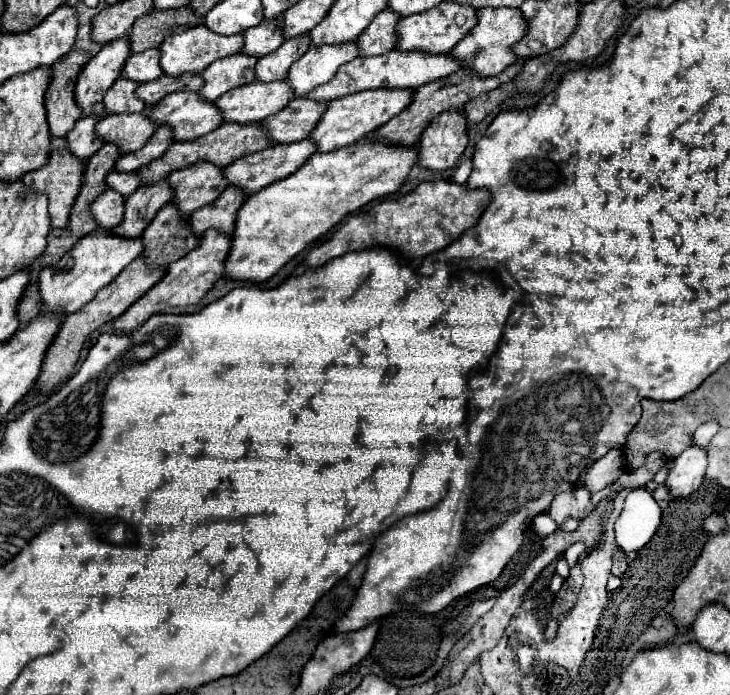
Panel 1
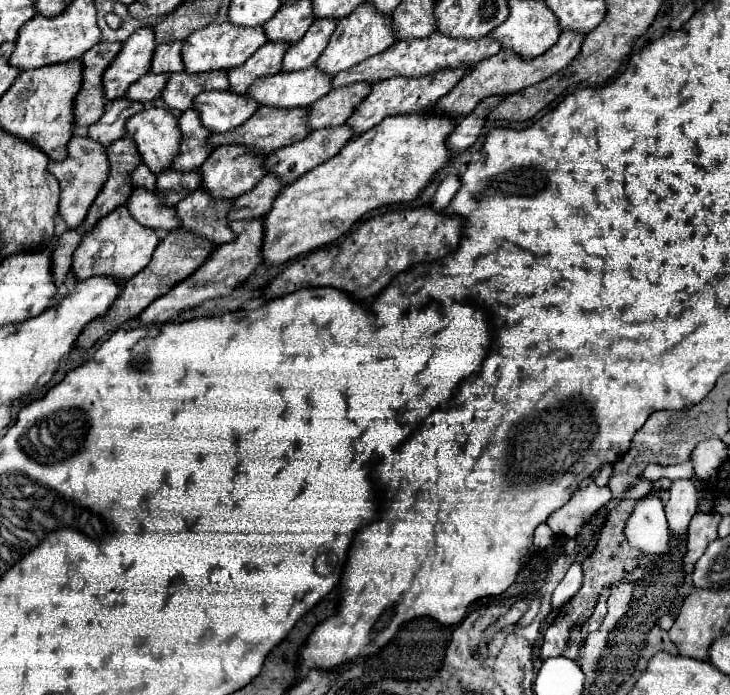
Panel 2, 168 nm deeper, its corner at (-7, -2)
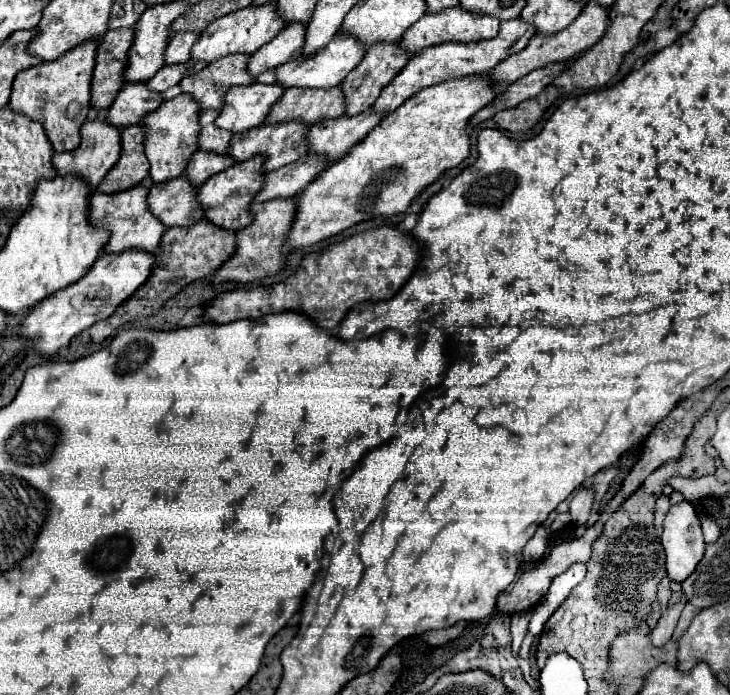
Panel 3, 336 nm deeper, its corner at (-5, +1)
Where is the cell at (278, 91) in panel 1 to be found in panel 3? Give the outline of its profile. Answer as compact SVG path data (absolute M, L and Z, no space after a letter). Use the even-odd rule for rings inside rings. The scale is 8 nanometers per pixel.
M337 33L325 47L317 49L313 55L307 57L299 57L295 61L283 63L281 67L275 69L277 73L277 83L287 87L313 87L313 89L329 89L339 85L349 71L353 71L361 59L365 55L365 47L353 37L353 35L345 35L345 33Z

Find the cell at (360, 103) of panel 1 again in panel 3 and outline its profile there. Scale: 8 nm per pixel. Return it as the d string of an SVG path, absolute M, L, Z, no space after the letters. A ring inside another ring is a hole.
M511 19L511 21L501 21L499 33L493 39L481 39L477 43L441 43L437 47L427 47L425 51L419 51L409 59L405 69L381 91L381 97L373 105L375 111L395 111L403 101L407 101L413 93L437 85L455 77L465 77L465 75L477 75L477 73L491 73L497 63L507 59L509 55L521 51L527 47L529 39L535 35L535 27L529 23L523 23L523 19Z

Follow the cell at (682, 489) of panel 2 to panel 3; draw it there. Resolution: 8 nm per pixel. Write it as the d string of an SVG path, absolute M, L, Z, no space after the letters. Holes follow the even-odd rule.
M689 501L673 505L665 517L661 545L667 553L667 575L683 583L697 567L705 553L699 517Z

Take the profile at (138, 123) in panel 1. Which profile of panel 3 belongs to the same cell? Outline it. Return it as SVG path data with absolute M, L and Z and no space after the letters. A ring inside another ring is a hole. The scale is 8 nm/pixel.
M181 93L175 99L163 101L157 111L149 113L141 121L141 125L145 127L145 155L151 163L149 175L155 183L163 183L183 175L191 155L199 151L199 145L197 145L199 131L201 131L201 125L197 121L199 113L201 113L199 103L191 95Z

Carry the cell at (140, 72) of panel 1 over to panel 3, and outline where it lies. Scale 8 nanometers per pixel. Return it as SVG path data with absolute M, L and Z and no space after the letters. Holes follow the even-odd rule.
M179 31L171 35L169 47L165 51L167 63L187 63L191 59L191 47L197 43L199 33L195 31Z

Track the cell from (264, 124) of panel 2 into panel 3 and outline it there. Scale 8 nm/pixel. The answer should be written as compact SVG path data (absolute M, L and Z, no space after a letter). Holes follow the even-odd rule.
M341 85L331 89L299 89L289 87L279 103L271 109L265 123L283 123L301 119L307 125L315 125L317 121L335 119L345 113L345 95Z

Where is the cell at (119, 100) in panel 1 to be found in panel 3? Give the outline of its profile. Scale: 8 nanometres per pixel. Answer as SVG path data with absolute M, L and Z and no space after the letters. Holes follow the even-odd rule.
M191 59L191 61L187 61L187 63L179 63L179 65L165 65L163 69L159 69L159 71L155 73L155 77L151 77L151 79L147 81L147 85L149 85L149 89L163 93L165 89L177 85L185 75L195 73L195 71L199 71L199 69L203 69L203 67L205 67L205 63L195 61L195 59Z

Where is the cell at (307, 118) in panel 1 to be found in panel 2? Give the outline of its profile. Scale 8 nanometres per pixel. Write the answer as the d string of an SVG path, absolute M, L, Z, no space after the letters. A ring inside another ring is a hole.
M363 84L345 86L343 90L331 90L329 94L325 94L323 98L309 106L307 126L311 130L341 126L351 116L351 110L357 106L357 102L369 94L369 90L371 86Z

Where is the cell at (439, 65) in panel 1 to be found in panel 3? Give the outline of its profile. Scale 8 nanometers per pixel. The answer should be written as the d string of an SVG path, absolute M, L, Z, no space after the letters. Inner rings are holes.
M449 7L443 9L439 13L425 13L417 23L413 23L413 27L409 27L409 31L403 35L401 39L401 47L411 51L411 53L419 53L425 47L437 45L437 43L445 43L445 41L457 41L457 43L469 43L469 41L479 41L479 39L491 39L495 37L499 31L499 19L493 19L491 15L477 15L471 13L463 7Z

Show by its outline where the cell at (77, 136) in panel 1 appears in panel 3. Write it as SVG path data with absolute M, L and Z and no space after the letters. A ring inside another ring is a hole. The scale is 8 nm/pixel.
M125 83L107 111L107 121L115 127L129 127L141 123L149 111L163 103L161 93L151 91L147 83Z

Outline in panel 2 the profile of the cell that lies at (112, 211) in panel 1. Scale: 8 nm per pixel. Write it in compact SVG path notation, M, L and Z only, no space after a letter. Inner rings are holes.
M135 188L133 194L127 200L127 210L129 214L143 226L147 228L163 228L163 230L175 230L177 218L175 218L175 210L167 208L157 194L143 190L143 188ZM141 192L141 194L137 194Z

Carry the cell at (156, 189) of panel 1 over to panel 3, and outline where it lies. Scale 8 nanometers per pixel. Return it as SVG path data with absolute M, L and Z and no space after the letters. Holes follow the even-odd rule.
M197 151L193 155L193 159L189 161L185 175L189 177L191 183L203 185L211 175L215 175L215 173L219 173L231 165L235 165L235 161L227 155L219 155L213 151Z

